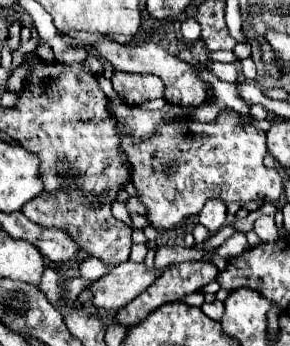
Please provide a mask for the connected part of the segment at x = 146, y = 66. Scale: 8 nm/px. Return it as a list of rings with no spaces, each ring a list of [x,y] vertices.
[[[108,37],[100,39],[96,45],[94,45],[94,55],[106,59],[114,69],[118,71],[126,71],[126,73],[150,73],[150,75],[158,75],[166,89],[164,89],[164,99],[168,103],[176,103],[180,107],[202,107],[202,105],[208,105],[210,99],[212,99],[212,91],[210,87],[198,77],[198,73],[194,71],[194,67],[182,59],[178,59],[176,55],[170,55],[168,51],[164,51],[160,45],[156,43],[142,43],[142,45],[120,45],[120,43],[114,43],[110,41]]]

